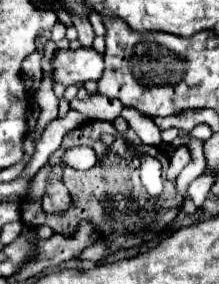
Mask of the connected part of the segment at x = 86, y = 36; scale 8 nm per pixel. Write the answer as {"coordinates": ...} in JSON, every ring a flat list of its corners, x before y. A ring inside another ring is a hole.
{"coordinates":[[72,16,72,22,74,22,76,30,78,30,78,42,80,42,84,48,92,46,92,40,94,40,94,30,92,30,92,26,90,26,88,18,78,18,78,16]]}

